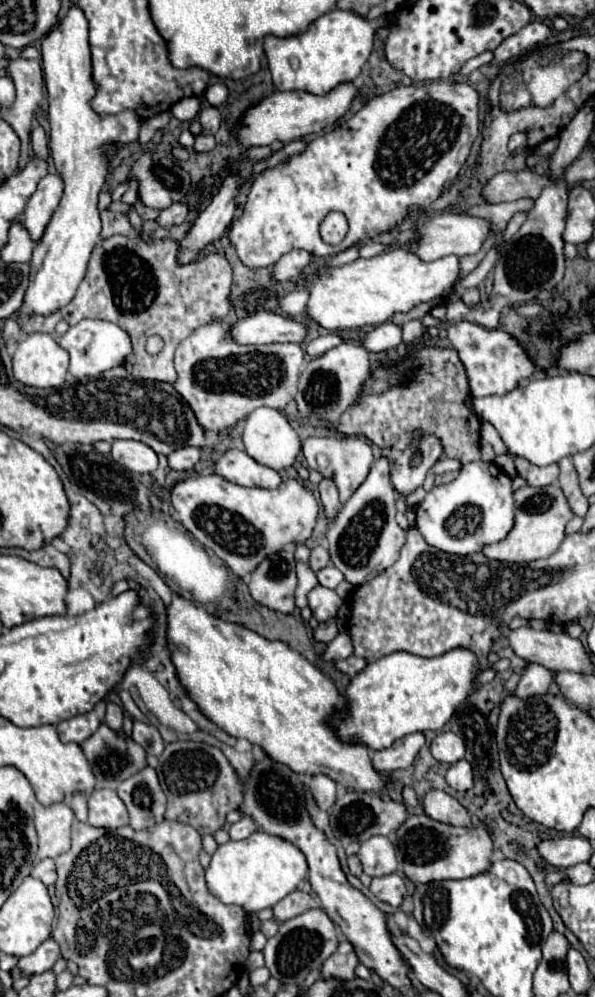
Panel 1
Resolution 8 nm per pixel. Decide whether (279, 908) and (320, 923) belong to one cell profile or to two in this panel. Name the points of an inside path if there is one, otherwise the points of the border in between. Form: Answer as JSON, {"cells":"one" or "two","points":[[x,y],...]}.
{"cells":"two","points":[[280,924],[310,909],[321,908]]}

